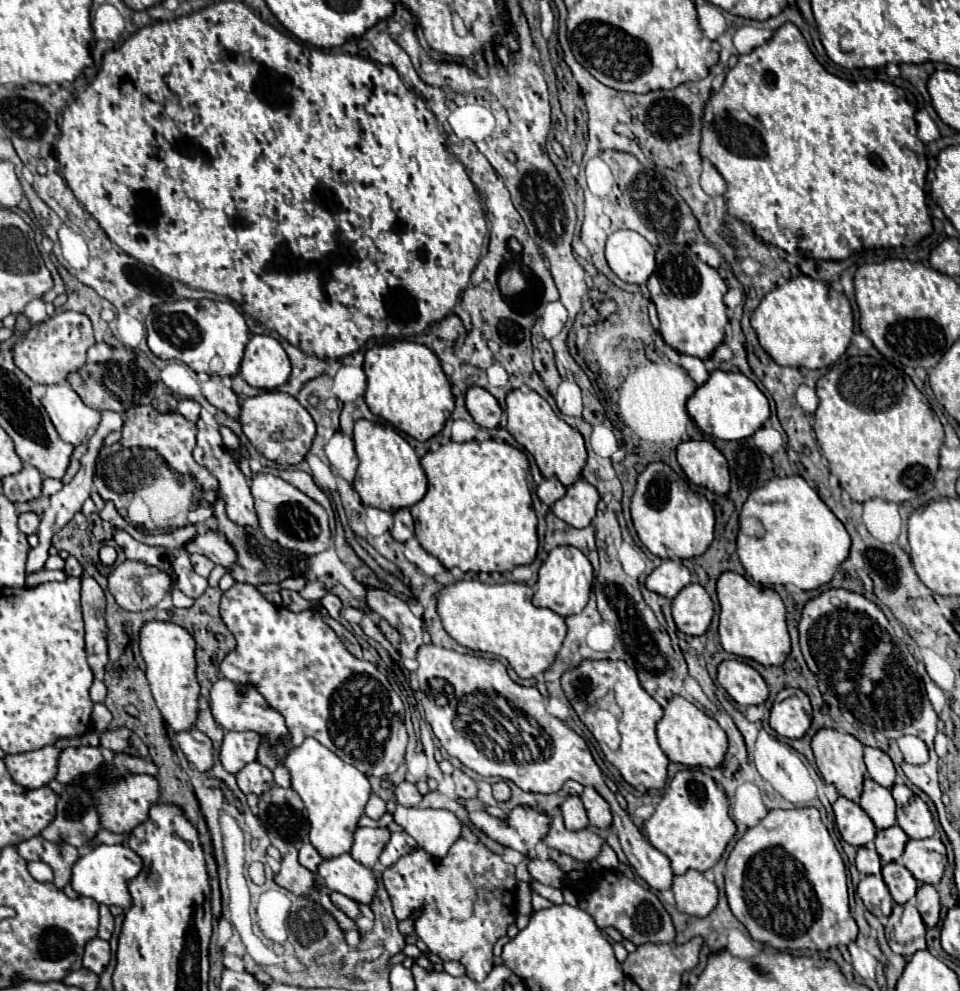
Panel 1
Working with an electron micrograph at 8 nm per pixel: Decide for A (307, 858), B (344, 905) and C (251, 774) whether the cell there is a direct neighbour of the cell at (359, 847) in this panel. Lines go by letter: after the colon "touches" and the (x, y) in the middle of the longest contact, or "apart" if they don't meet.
A: apart
B: apart
C: apart

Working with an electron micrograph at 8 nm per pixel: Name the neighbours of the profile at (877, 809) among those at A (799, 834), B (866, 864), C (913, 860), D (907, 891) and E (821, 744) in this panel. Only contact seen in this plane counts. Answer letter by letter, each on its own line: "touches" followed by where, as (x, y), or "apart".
A: apart
B: apart
C: apart
D: apart
E: touches (862, 789)

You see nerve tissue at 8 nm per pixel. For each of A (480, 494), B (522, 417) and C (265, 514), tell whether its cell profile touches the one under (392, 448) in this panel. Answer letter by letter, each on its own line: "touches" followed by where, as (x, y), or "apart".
A: touches (426, 479)
B: apart
C: apart

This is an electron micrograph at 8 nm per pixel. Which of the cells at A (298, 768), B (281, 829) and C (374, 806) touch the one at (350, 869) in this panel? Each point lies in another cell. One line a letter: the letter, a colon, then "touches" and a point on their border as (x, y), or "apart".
A: touches (337, 855)
B: apart
C: apart

